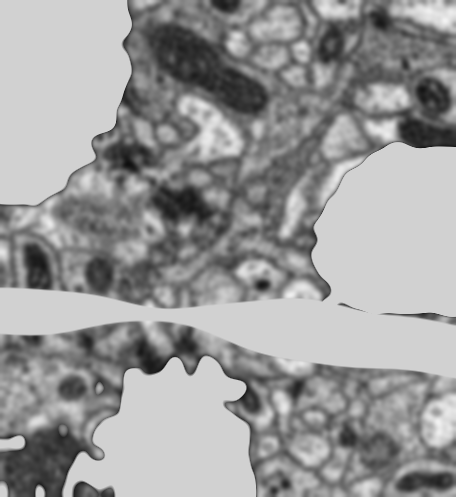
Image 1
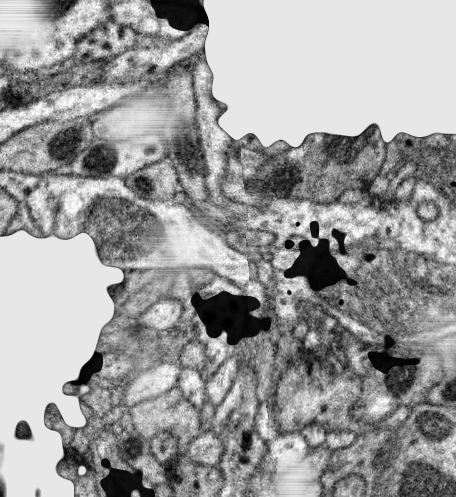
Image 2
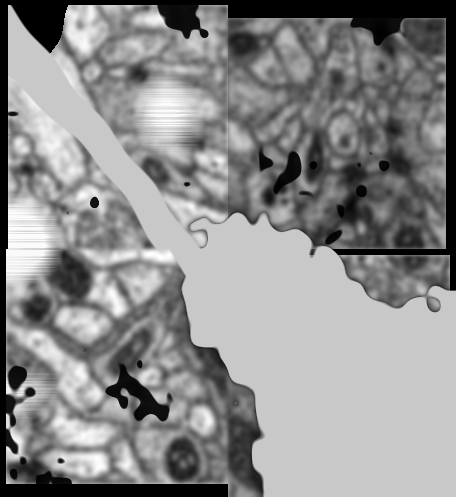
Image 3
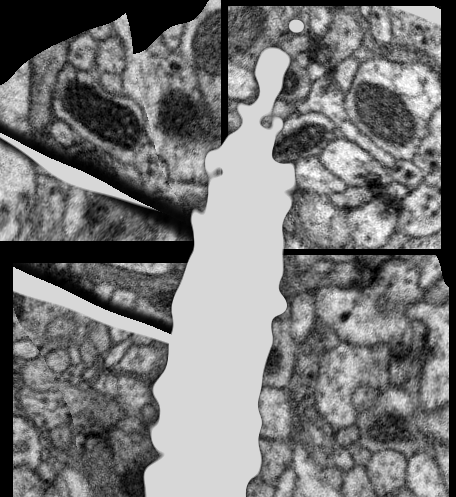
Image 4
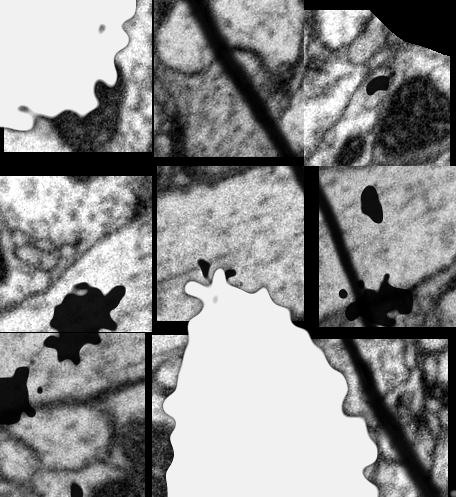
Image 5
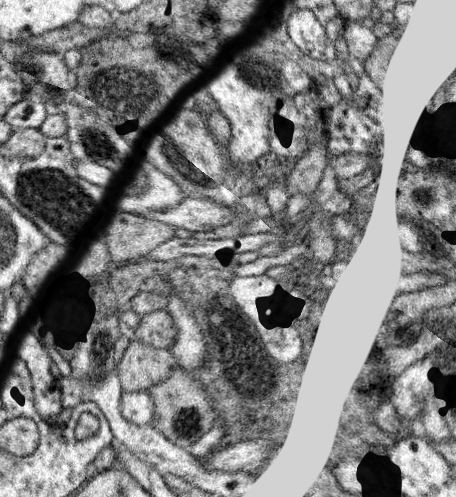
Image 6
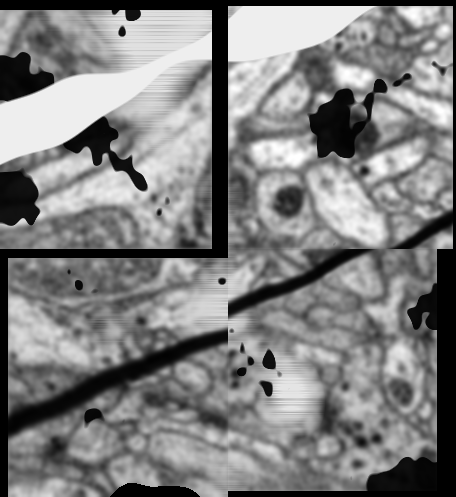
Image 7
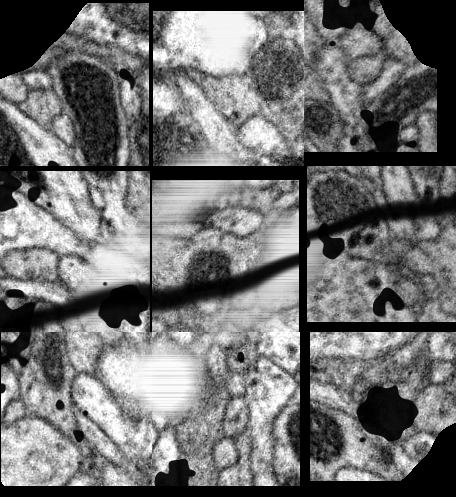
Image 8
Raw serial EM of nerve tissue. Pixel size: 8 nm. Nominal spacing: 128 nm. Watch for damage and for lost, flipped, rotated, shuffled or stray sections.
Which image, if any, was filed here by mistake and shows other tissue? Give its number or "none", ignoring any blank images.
5

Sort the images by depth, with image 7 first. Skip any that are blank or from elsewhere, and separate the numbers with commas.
7, 2, 3, 1, 6, 4, 8

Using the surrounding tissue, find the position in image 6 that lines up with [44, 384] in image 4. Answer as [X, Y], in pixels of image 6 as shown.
[315, 183]

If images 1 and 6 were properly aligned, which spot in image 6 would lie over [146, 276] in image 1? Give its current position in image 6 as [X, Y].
[360, 179]

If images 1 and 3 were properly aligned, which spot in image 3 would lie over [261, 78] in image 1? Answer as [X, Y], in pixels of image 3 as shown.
[191, 358]

